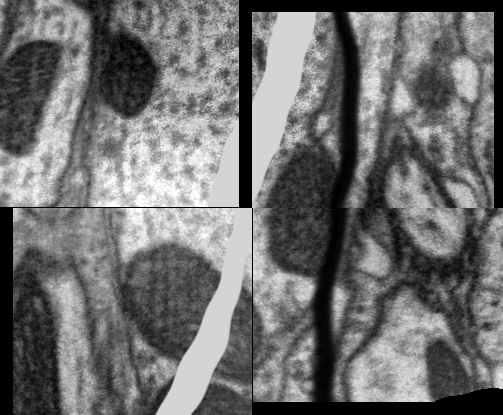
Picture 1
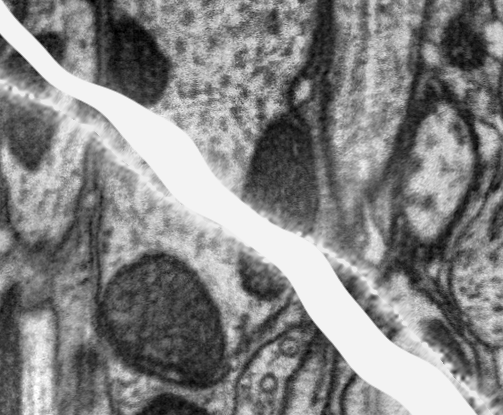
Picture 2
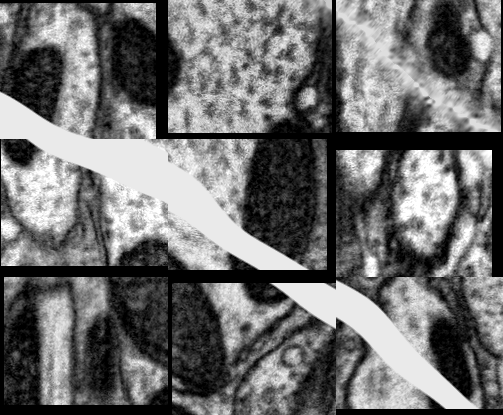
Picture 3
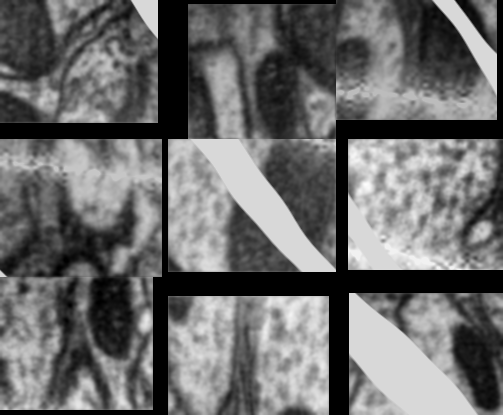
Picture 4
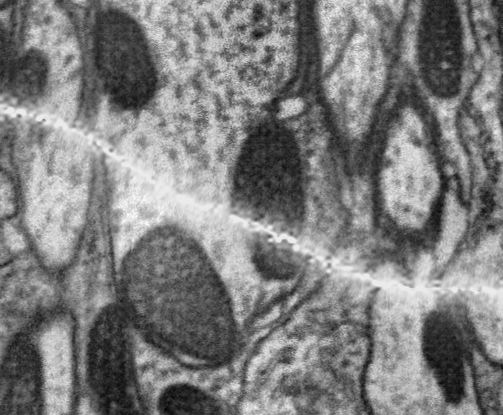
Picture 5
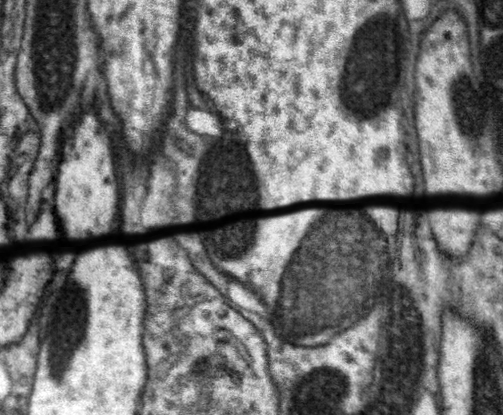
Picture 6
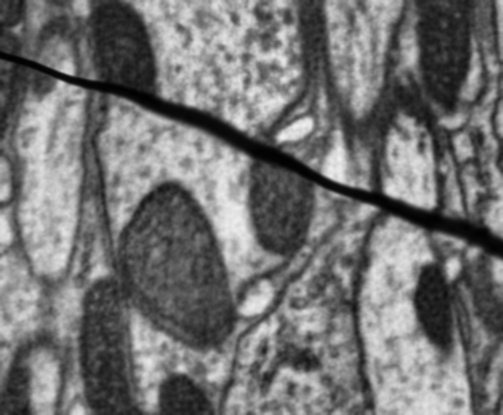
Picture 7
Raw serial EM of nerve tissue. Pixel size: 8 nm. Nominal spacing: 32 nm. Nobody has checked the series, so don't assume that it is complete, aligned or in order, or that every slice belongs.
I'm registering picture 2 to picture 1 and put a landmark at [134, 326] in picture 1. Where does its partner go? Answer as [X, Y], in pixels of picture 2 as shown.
[109, 350]

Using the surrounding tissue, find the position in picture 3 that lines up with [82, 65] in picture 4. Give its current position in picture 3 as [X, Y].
[254, 379]

